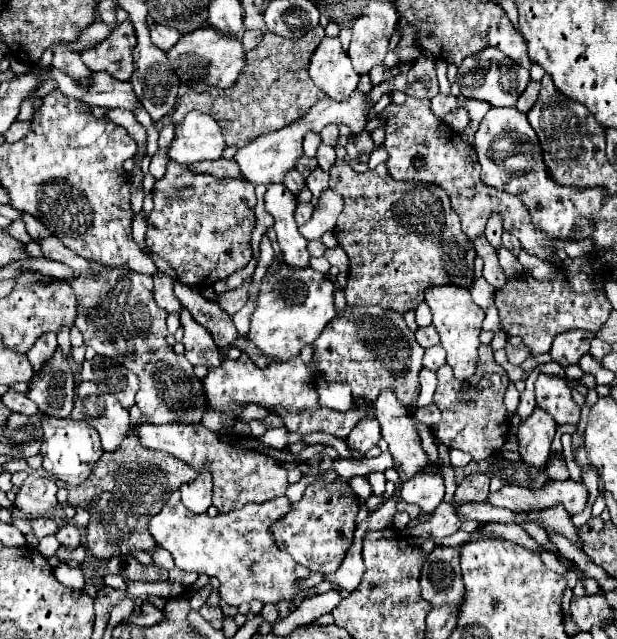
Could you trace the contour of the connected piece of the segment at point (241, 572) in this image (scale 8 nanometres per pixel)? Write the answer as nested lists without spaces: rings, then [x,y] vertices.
[[[287,496],[273,498],[273,502],[249,504],[213,518],[207,514],[193,514],[183,504],[177,504],[175,508],[165,506],[155,514],[149,522],[149,532],[161,548],[171,552],[177,568],[217,578],[221,600],[229,606],[259,598],[263,604],[277,604],[279,618],[287,618],[299,594],[305,594],[305,598],[313,596],[311,588],[301,586],[295,574],[295,562],[273,542],[271,526],[289,510],[291,502]]]

